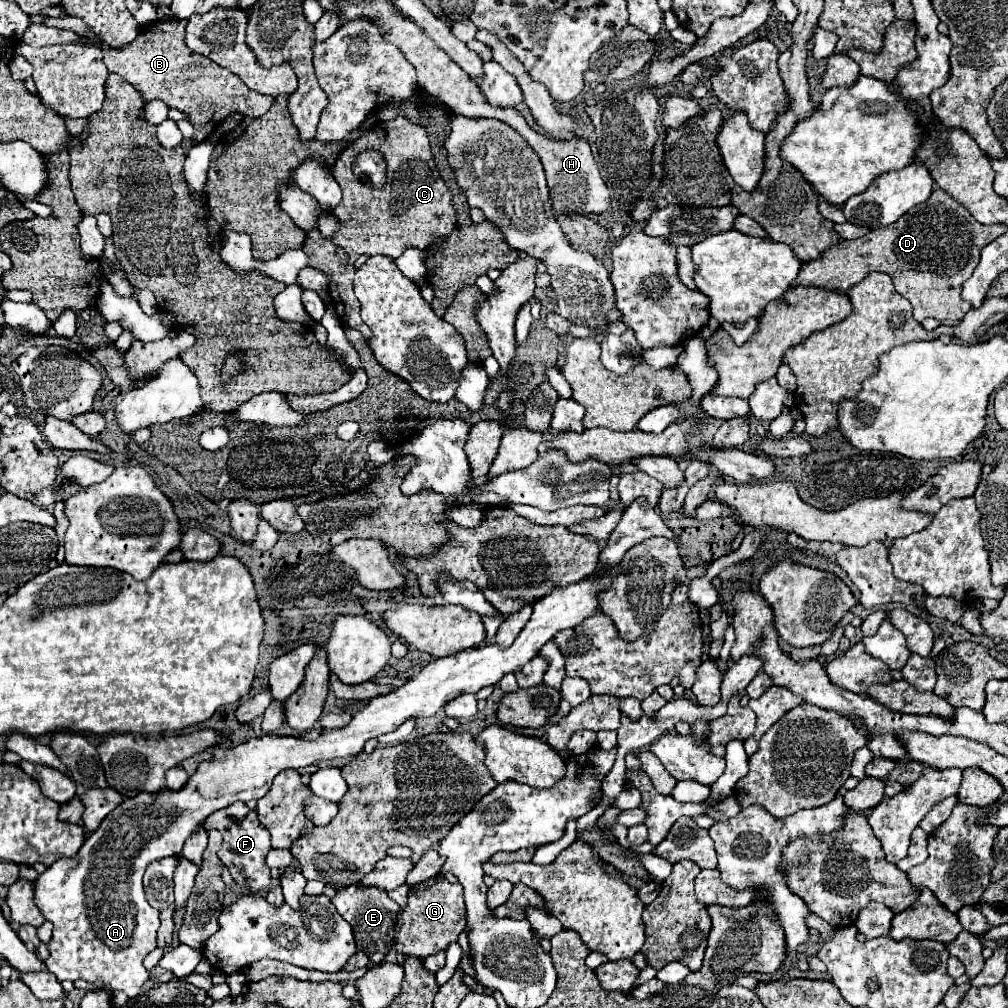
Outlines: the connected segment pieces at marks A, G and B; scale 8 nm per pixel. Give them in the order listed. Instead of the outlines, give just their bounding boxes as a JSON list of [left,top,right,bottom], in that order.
[[34,565,620,997],[396,875,466,957],[100,19,274,143]]

